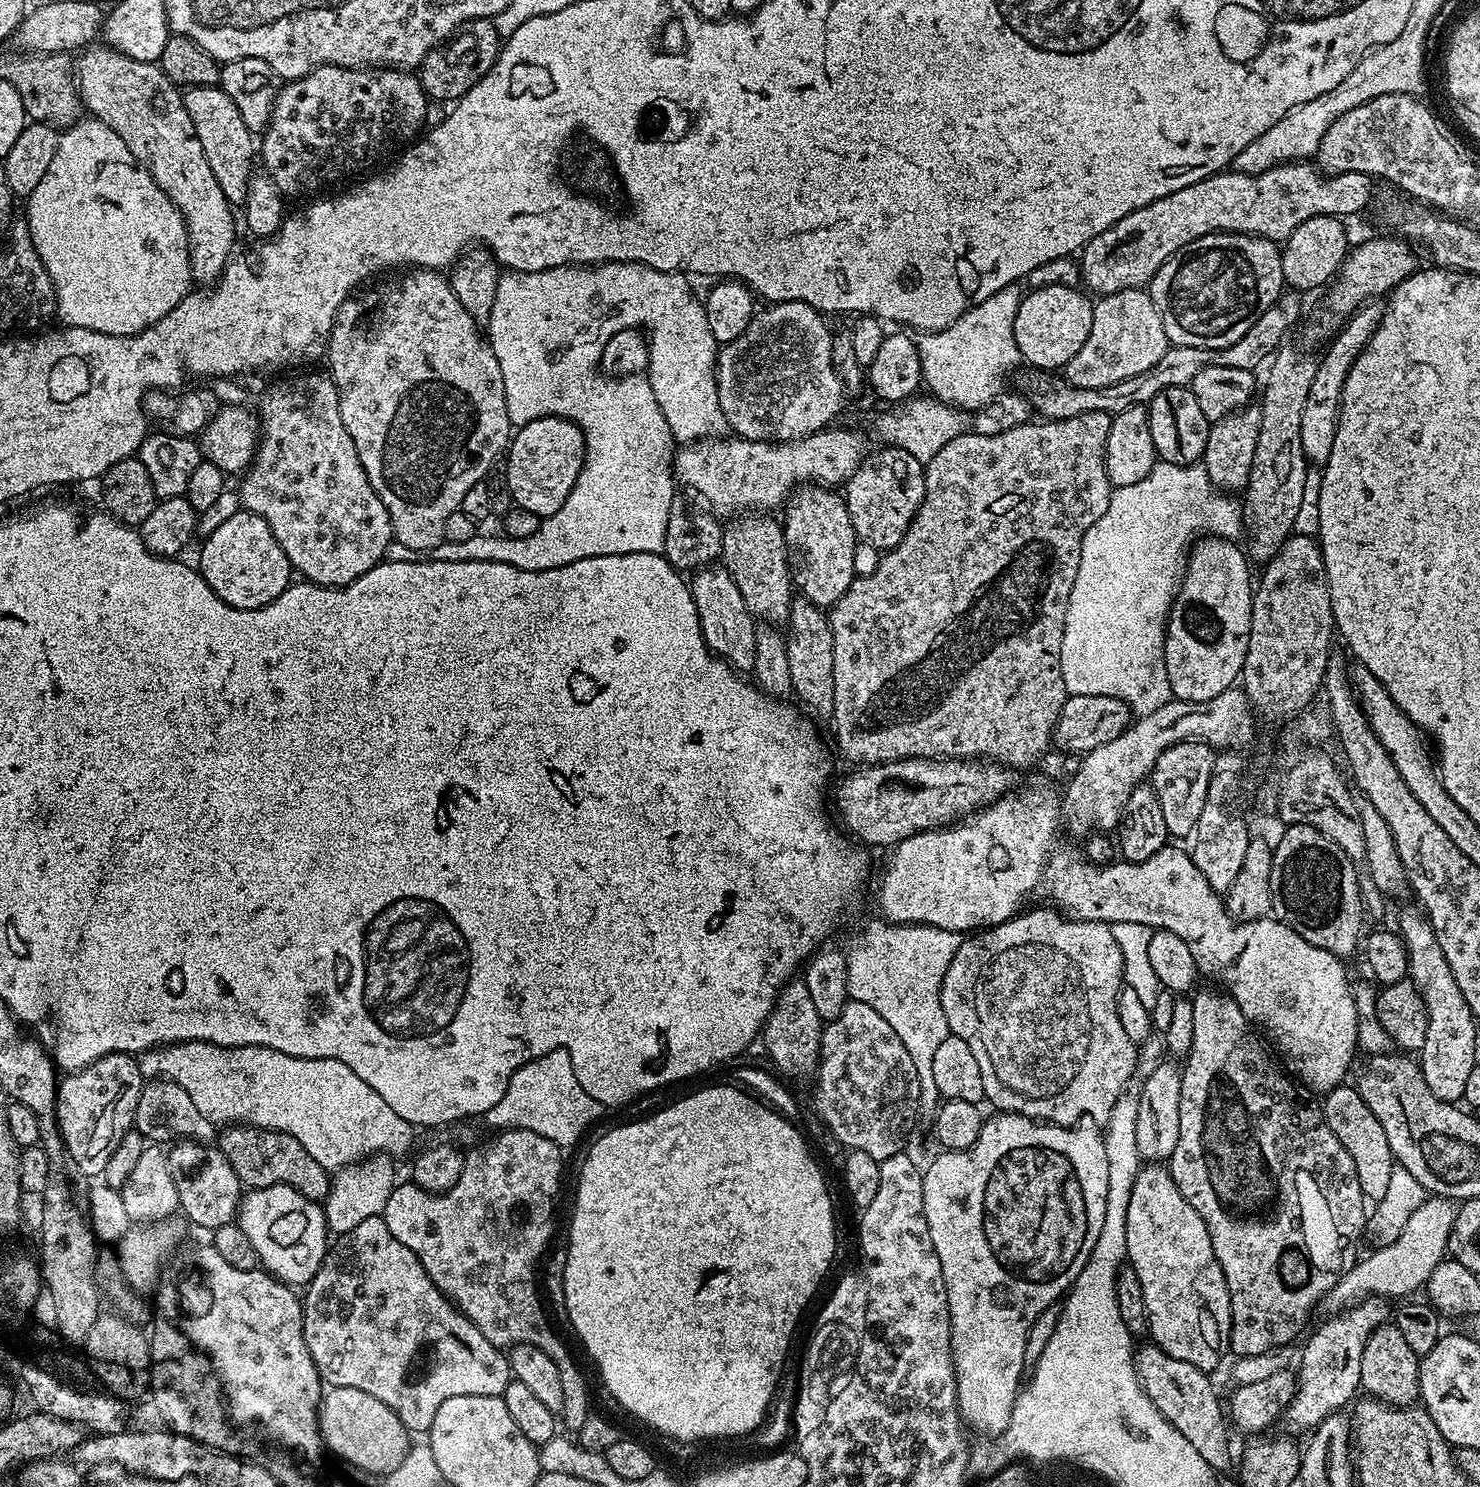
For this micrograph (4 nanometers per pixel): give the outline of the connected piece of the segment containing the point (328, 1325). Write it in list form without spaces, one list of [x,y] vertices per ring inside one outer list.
[[[383,1216],[366,1218],[364,1222],[354,1226],[346,1234],[336,1236],[331,1241],[328,1253],[324,1255],[324,1261],[320,1263],[320,1268],[314,1274],[314,1278],[308,1281],[306,1291],[302,1296],[302,1307],[304,1310],[304,1337],[306,1346],[310,1350],[310,1358],[314,1358],[314,1366],[318,1370],[321,1381],[325,1385],[336,1387],[353,1387],[357,1390],[364,1390],[376,1398],[380,1398],[386,1406],[390,1406],[394,1413],[402,1420],[405,1427],[412,1434],[427,1433],[434,1422],[434,1414],[438,1414],[438,1406],[446,1402],[446,1398],[458,1398],[459,1396],[498,1396],[503,1397],[506,1386],[514,1379],[512,1368],[508,1365],[507,1355],[492,1345],[494,1342],[492,1336],[482,1334],[470,1318],[466,1318],[460,1313],[460,1309],[452,1303],[449,1297],[440,1291],[440,1287],[426,1274],[422,1262],[386,1226]]]

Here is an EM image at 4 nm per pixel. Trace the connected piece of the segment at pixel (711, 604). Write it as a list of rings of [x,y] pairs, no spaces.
[[[705,566],[691,573],[690,587],[694,606],[698,610],[700,629],[708,649],[741,673],[751,673],[756,657],[754,642],[758,624],[746,606],[742,590],[738,590],[734,578],[730,578],[730,574],[723,566]]]

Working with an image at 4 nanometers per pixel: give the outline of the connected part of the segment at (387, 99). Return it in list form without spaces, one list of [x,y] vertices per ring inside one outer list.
[[[333,64],[318,66],[309,76],[287,81],[277,91],[272,116],[262,133],[264,141],[261,144],[259,141],[258,144],[259,159],[260,156],[264,159],[263,171],[285,197],[311,197],[313,194],[323,193],[320,192],[323,188],[328,188],[347,176],[359,177],[359,172],[364,167],[372,168],[379,160],[392,155],[395,157],[401,149],[411,145],[425,127],[428,104],[430,105],[430,97],[424,93],[419,75],[411,71],[395,68],[377,68],[372,71]]]

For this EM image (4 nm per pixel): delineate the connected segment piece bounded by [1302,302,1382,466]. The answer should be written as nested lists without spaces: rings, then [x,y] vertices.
[[[1369,302],[1359,308],[1327,341],[1329,344],[1324,357],[1316,360],[1314,382],[1310,382],[1310,395],[1306,397],[1302,409],[1302,450],[1309,465],[1322,466],[1330,458],[1330,450],[1334,450],[1334,434],[1338,434],[1338,418],[1342,406],[1342,390],[1346,386],[1346,374],[1350,374],[1350,366],[1354,366],[1358,354],[1362,354],[1374,330],[1380,325],[1381,311],[1381,305],[1376,302]]]

